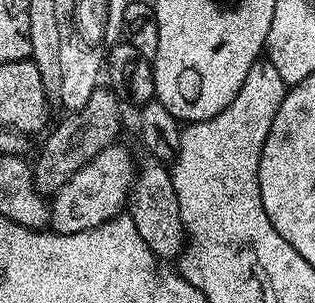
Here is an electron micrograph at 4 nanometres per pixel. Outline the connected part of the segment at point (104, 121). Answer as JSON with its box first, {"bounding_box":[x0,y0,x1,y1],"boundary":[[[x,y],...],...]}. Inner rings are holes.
{"bounding_box":[33,88,120,196],"boundary":[[[100,88],[89,96],[85,108],[76,110],[66,115],[67,119],[46,135],[47,139],[43,142],[43,147],[39,150],[39,159],[33,162],[33,173],[35,175],[35,187],[44,196],[53,196],[93,156],[97,156],[105,147],[112,145],[119,134],[119,106],[120,99],[114,90],[110,88]]]}

